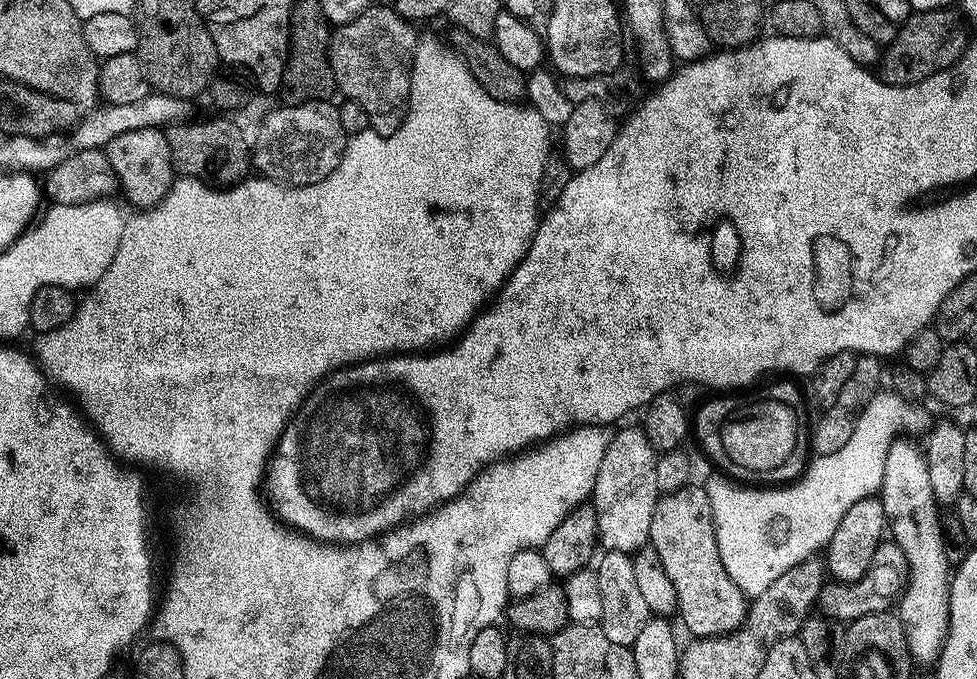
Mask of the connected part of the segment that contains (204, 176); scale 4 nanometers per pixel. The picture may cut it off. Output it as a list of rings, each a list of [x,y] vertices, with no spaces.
[[[204,120],[201,124],[179,123],[167,129],[172,163],[177,173],[194,176],[212,186],[240,183],[250,172],[250,144],[232,120]]]

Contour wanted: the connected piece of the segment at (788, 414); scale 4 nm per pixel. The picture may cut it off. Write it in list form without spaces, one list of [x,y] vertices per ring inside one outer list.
[[[780,384],[773,390],[772,400],[752,404],[729,420],[728,415],[736,408],[735,402],[710,399],[705,399],[695,409],[694,436],[696,432],[709,458],[718,467],[725,468],[720,470],[737,481],[763,482],[768,486],[791,482],[803,473],[810,460],[810,432],[807,427],[804,429],[799,414],[788,405],[792,400],[792,392],[786,385]]]

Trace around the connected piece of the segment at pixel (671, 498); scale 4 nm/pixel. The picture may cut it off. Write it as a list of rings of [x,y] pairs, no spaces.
[[[685,486],[676,492],[661,495],[654,506],[654,518],[650,518],[650,545],[657,551],[661,566],[677,591],[678,616],[684,619],[684,624],[693,633],[693,637],[721,636],[732,632],[744,623],[750,607],[744,592],[734,586],[730,574],[726,574],[726,566],[722,566],[722,558],[718,554],[716,527],[712,524],[712,507],[708,497],[707,487],[692,488]]]

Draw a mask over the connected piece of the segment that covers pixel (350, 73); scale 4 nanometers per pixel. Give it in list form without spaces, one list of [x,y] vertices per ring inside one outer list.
[[[371,6],[352,21],[339,25],[330,36],[328,57],[339,95],[358,102],[358,106],[366,110],[369,129],[380,136],[397,132],[408,114],[408,96],[412,92],[412,55],[418,43],[418,35],[412,28],[415,27],[396,13],[395,7]]]

